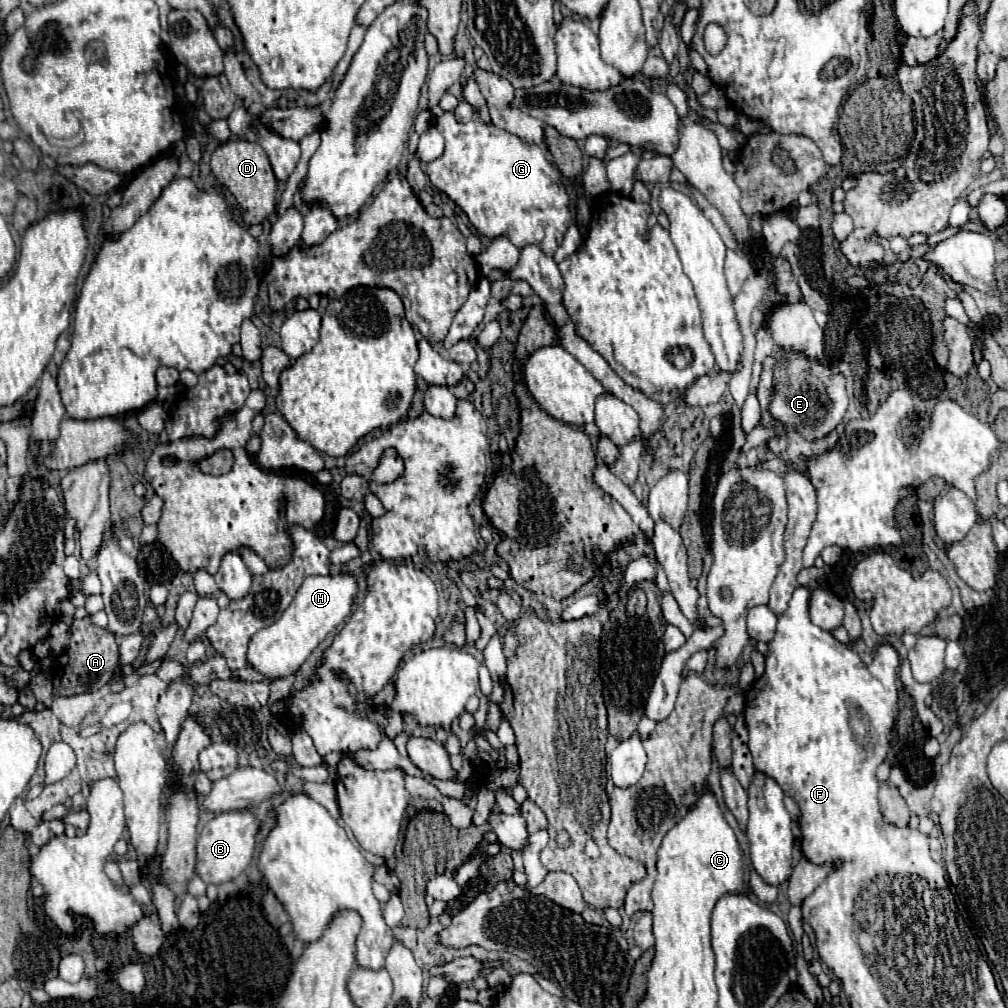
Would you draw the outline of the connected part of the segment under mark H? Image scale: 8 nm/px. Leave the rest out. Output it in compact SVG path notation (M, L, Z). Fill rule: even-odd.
M330 574L330 576L310 576L302 582L298 588L292 604L288 610L266 630L260 630L248 646L248 660L254 670L272 676L282 678L294 674L306 658L312 654L312 650L336 628L340 626L358 596L358 578L354 574Z

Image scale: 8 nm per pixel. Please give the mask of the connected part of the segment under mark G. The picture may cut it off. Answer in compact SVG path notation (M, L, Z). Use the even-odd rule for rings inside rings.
M474 110L472 122L466 124L459 123L453 113L444 112L437 118L436 126L446 140L446 148L444 154L438 160L430 162L426 168L430 182L446 192L468 214L470 222L480 234L488 238L506 234L516 248L522 248L526 244L540 244L544 254L552 256L562 242L564 232L568 230L572 216L568 212L568 194L564 186L558 186L560 172L546 160L546 152L540 146L494 126L492 122L482 124L478 110Z

